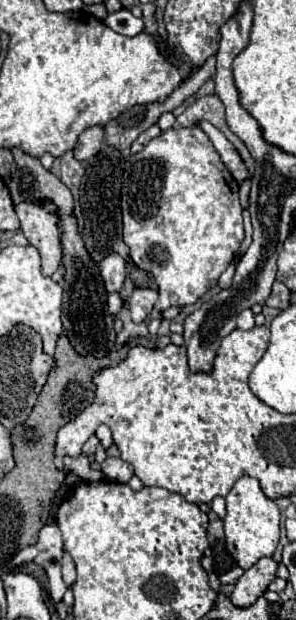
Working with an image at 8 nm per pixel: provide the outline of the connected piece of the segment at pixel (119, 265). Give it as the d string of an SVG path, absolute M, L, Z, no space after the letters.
M112 253L100 263L100 273L102 273L102 279L104 279L106 291L118 293L122 289L124 279L126 279L126 261L120 255Z

